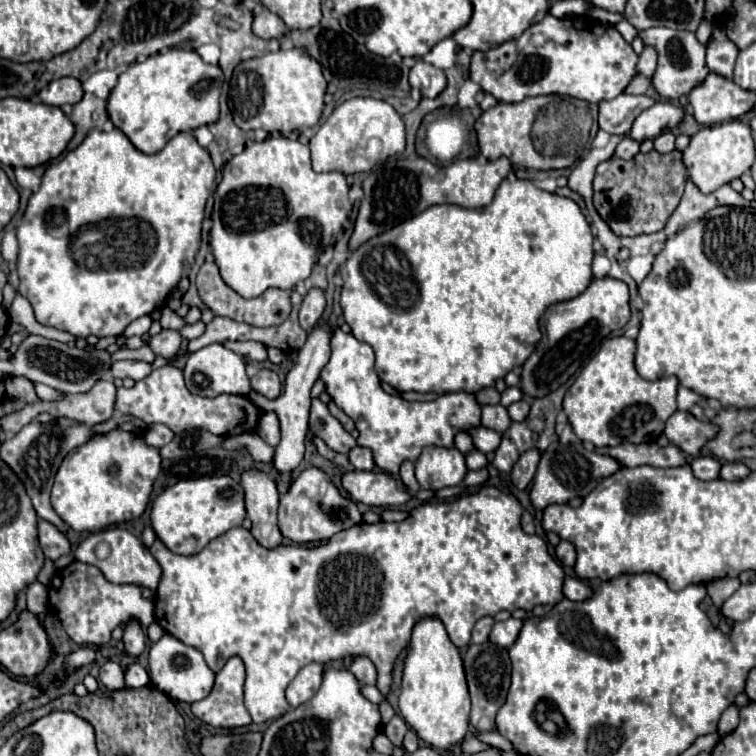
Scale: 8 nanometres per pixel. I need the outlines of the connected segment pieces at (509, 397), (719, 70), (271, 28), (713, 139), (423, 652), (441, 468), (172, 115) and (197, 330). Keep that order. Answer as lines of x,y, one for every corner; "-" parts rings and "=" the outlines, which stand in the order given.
513,386
513,388
507,388
507,390
501,394
501,404
507,408
509,404
519,402
521,398
523,398
523,392
519,390
519,386
=
715,26
713,28
713,40
707,46
707,66
709,66
709,70
723,76
723,78
731,78
737,54
739,54
739,48
727,38
725,28
=
263,8
263,10
255,16
255,20
253,20
253,34
259,36
259,38
263,38
263,40
281,38
285,32
287,32
285,22
283,22
277,14
269,12
267,8
=
731,120
717,126
701,128
695,136
691,136
691,144
683,150
683,162
687,166
689,178
703,194
715,192
719,186
731,182
733,178
739,178
755,162
755,144
749,124
=
435,616
419,618
411,632
407,656
403,660
399,710
405,722
417,732
417,736
433,748
449,750
467,734
471,700
467,692
461,652
449,640
443,622
=
425,446
421,456
415,460
415,478
425,490
457,486
463,482
465,474
465,456
457,448
=
171,48
163,54
155,54
145,62
133,62
119,80
109,96
107,112
111,122
133,142
133,146
145,154
155,154
179,132
189,132
199,126
217,122
219,118
219,96
221,96
221,68
207,64
195,50
=
198,321
191,326
185,326
183,330
181,330
181,336
183,338
187,338
187,340
192,340
200,337
205,331
205,324
201,321

